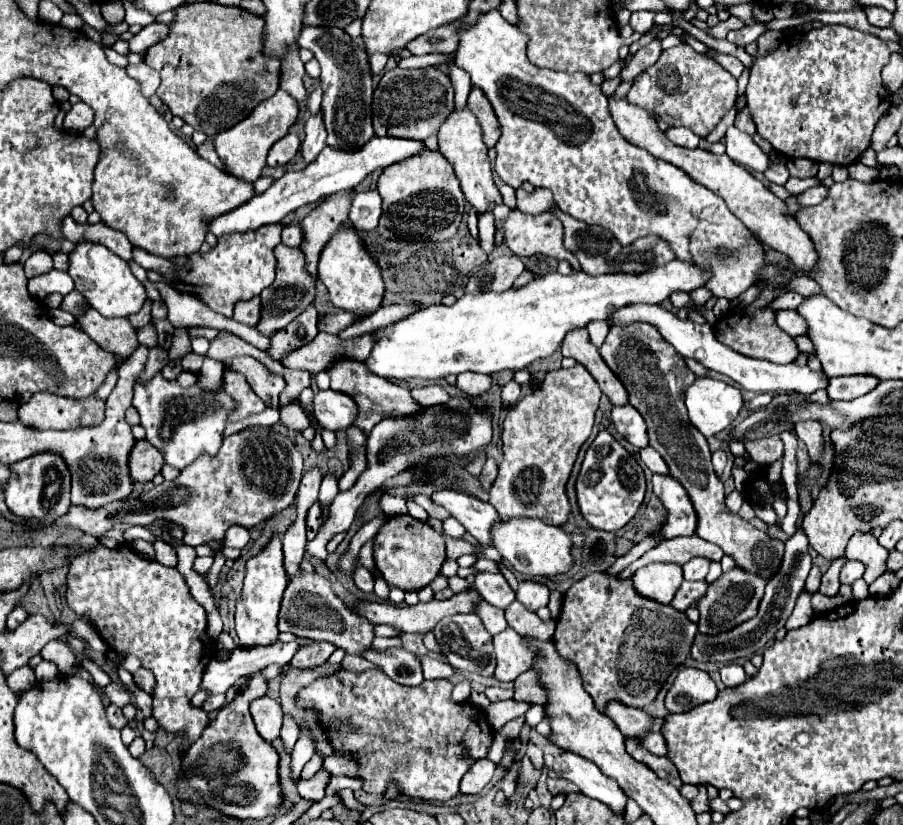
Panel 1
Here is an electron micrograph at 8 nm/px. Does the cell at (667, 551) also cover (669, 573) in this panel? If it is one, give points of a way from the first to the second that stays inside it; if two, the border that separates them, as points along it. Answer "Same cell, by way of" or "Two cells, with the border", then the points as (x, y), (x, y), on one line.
Two cells, with the border (630, 578), (636, 570), (651, 563), (672, 563), (682, 566)

